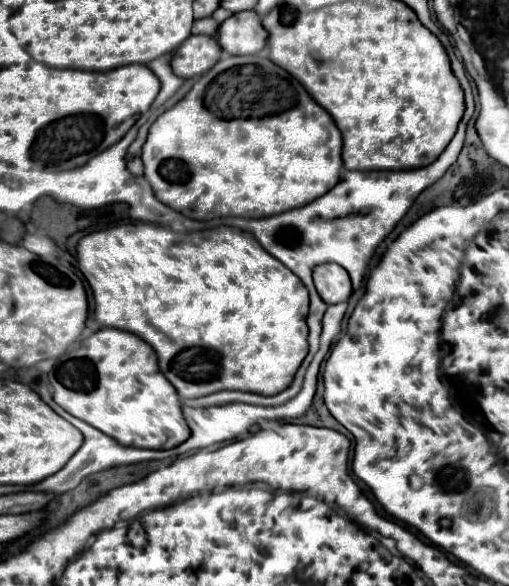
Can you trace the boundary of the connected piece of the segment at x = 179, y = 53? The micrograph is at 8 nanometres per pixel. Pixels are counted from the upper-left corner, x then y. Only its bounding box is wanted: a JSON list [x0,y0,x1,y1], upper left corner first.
[172,35,222,79]

